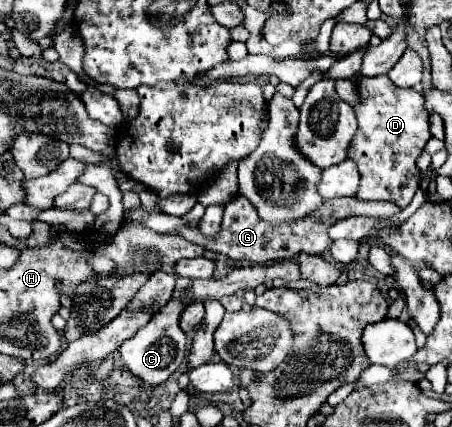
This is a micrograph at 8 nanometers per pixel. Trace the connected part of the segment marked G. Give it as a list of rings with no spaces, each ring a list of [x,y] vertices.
[[[240,196],[234,198],[232,202],[228,202],[224,206],[224,218],[220,224],[220,234],[216,238],[208,238],[206,234],[200,234],[198,228],[188,226],[182,218],[178,216],[170,216],[164,212],[148,212],[148,210],[134,210],[130,214],[126,214],[126,220],[138,220],[144,222],[148,228],[160,232],[160,234],[178,234],[190,242],[198,242],[202,246],[206,246],[208,250],[216,252],[216,254],[224,254],[232,260],[248,260],[252,264],[266,264],[266,262],[276,262],[276,260],[292,260],[296,254],[300,252],[308,252],[308,254],[322,254],[332,240],[326,234],[326,228],[336,222],[338,218],[348,218],[348,216],[382,216],[388,218],[392,214],[398,212],[398,206],[390,204],[390,202],[364,202],[358,198],[334,198],[334,200],[324,200],[316,212],[312,212],[312,216],[302,218],[300,222],[294,222],[292,226],[268,226],[268,222],[264,222],[258,214],[256,208],[252,206],[252,202],[248,202],[248,198]]]

